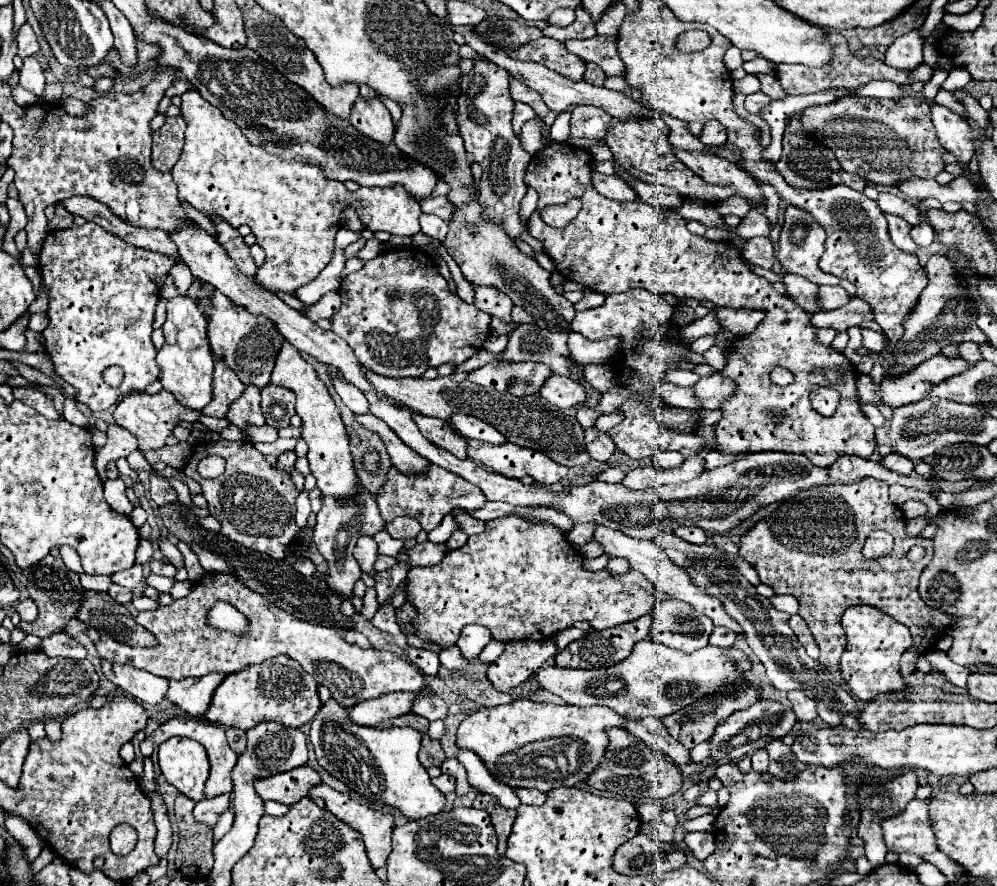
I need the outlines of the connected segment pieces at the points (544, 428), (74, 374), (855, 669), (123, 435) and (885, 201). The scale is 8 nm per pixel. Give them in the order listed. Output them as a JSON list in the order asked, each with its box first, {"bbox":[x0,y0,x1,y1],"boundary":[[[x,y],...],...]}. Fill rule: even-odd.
[{"bbox":[364,368,590,468],"boundary":[[[364,368],[364,372],[366,372],[366,380],[370,380],[370,384],[374,386],[374,390],[376,390],[376,392],[382,392],[384,396],[390,396],[392,400],[400,402],[402,406],[406,406],[406,408],[410,408],[410,410],[414,410],[414,412],[420,412],[420,414],[424,414],[424,416],[434,416],[434,418],[450,420],[450,416],[452,416],[454,412],[472,414],[472,416],[476,416],[476,418],[480,418],[480,420],[488,422],[490,426],[494,426],[498,432],[502,432],[502,434],[506,436],[506,440],[508,440],[508,442],[514,442],[514,444],[518,444],[518,446],[524,446],[524,448],[534,448],[534,450],[540,450],[540,452],[544,452],[546,456],[550,456],[554,462],[558,462],[558,464],[562,464],[562,466],[568,466],[568,468],[572,468],[572,466],[586,466],[586,464],[590,462],[590,456],[588,456],[588,452],[586,452],[586,446],[584,446],[584,442],[582,442],[582,428],[580,428],[580,424],[576,422],[576,418],[574,418],[572,414],[566,414],[566,410],[560,410],[558,406],[552,406],[550,402],[546,402],[546,400],[544,400],[544,398],[540,398],[540,396],[526,396],[526,398],[516,398],[516,396],[510,396],[510,394],[490,392],[490,390],[484,390],[484,388],[480,388],[480,386],[476,386],[476,384],[470,384],[470,382],[466,380],[466,376],[468,376],[466,372],[454,372],[454,374],[450,374],[450,376],[438,376],[438,378],[434,378],[434,380],[424,380],[424,378],[386,378],[386,376],[378,376],[376,372],[368,372],[366,368]]]},{"bbox":[40,222,174,412],"boundary":[[[92,222],[68,230],[56,230],[46,236],[40,254],[42,282],[50,296],[50,324],[42,332],[46,338],[44,346],[54,362],[56,374],[76,388],[76,402],[86,404],[92,412],[108,410],[116,404],[118,394],[126,394],[130,388],[144,390],[158,380],[160,370],[156,366],[156,348],[150,338],[154,330],[154,306],[160,300],[160,288],[154,280],[166,276],[172,264],[174,262],[168,256],[136,248]],[[110,366],[120,366],[124,370],[124,386],[112,388],[104,384],[102,372]]]},{"bbox":[842,606,912,702],"boundary":[[[854,606],[842,616],[842,628],[846,628],[846,650],[842,654],[842,676],[848,680],[852,694],[864,702],[874,700],[874,696],[884,692],[904,690],[904,678],[898,674],[898,660],[910,648],[912,636],[906,626],[890,618],[888,614],[870,608]]]},{"bbox":[94,424,138,482],"boundary":[[[110,424],[106,434],[108,434],[108,442],[100,450],[96,450],[96,458],[94,458],[94,468],[102,482],[106,482],[106,464],[110,460],[118,460],[118,458],[128,456],[130,452],[138,450],[136,436],[126,432],[118,424]]]},{"bbox":[876,192,920,224],"boundary":[[[882,192],[876,200],[878,208],[882,208],[882,212],[886,214],[896,214],[900,218],[904,218],[906,222],[910,224],[918,224],[920,220],[920,214],[918,214],[918,208],[914,204],[910,204],[908,200],[900,198],[900,196],[894,196],[890,192]]]}]

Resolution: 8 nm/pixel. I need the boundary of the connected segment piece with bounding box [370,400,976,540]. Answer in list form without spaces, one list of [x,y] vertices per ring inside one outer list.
[[[378,400],[374,404],[370,404],[370,412],[378,418],[382,418],[394,432],[396,436],[410,446],[414,452],[422,454],[422,458],[426,458],[432,464],[438,464],[462,478],[466,478],[468,482],[476,484],[488,502],[506,502],[512,506],[522,506],[522,508],[554,508],[566,516],[570,516],[574,520],[574,524],[580,522],[596,522],[602,524],[606,528],[614,528],[618,532],[626,532],[626,536],[632,538],[644,538],[644,540],[652,540],[654,536],[658,536],[664,530],[676,530],[678,526],[698,526],[702,530],[706,530],[708,534],[716,536],[726,536],[730,534],[744,518],[748,518],[752,512],[756,512],[758,504],[772,504],[772,502],[782,502],[788,500],[790,496],[796,496],[800,490],[812,488],[812,486],[822,486],[822,484],[854,484],[866,476],[872,476],[876,480],[884,480],[886,484],[902,484],[914,490],[922,490],[922,492],[930,492],[934,488],[942,490],[942,492],[964,492],[968,490],[976,478],[968,478],[962,482],[948,482],[942,480],[934,474],[930,476],[920,476],[918,472],[912,472],[908,476],[904,474],[896,474],[888,468],[884,468],[882,464],[874,462],[874,460],[866,460],[866,458],[858,458],[858,456],[842,456],[838,458],[832,466],[828,468],[818,468],[814,464],[808,462],[808,458],[800,456],[800,454],[784,454],[784,452],[760,452],[760,454],[750,454],[748,458],[736,460],[732,464],[726,464],[722,468],[714,468],[710,472],[702,472],[698,478],[690,480],[690,482],[682,482],[682,484],[666,484],[666,486],[658,486],[658,488],[646,488],[646,490],[630,490],[622,484],[606,484],[606,482],[590,482],[584,486],[574,486],[568,492],[548,492],[542,486],[526,486],[516,478],[508,478],[496,472],[488,472],[486,468],[482,468],[480,464],[472,462],[472,460],[460,460],[454,454],[438,448],[436,444],[430,444],[430,440],[426,440],[418,426],[412,420],[410,410],[406,408],[398,408],[392,404],[386,404],[384,400]]]

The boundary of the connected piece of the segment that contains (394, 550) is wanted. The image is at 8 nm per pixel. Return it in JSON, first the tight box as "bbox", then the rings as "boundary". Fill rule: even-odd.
{"bbox":[374,530,404,556],"boundary":[[[386,530],[384,532],[376,532],[374,540],[378,544],[378,552],[384,554],[384,556],[396,556],[404,548],[404,542],[390,538],[390,534]]]}

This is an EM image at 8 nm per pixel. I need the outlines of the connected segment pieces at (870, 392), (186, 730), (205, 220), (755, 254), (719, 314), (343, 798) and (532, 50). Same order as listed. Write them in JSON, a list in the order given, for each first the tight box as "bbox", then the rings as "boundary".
[{"bbox":[856,356,972,408],"boundary":[[[934,356],[918,366],[914,366],[912,370],[908,372],[900,372],[900,374],[892,374],[892,376],[884,376],[882,382],[878,386],[874,386],[872,378],[866,376],[866,374],[856,374],[856,390],[858,390],[858,400],[860,402],[872,402],[872,404],[886,404],[890,408],[898,408],[898,406],[906,406],[906,404],[912,404],[912,402],[918,402],[922,398],[928,396],[930,388],[934,384],[940,384],[942,380],[954,376],[954,374],[960,374],[964,372],[966,368],[970,368],[972,364],[968,364],[966,360],[962,358],[946,358],[946,356]]]},{"bbox":[140,716,236,798],"boundary":[[[176,716],[176,718],[170,718],[166,720],[164,724],[160,724],[160,728],[150,736],[145,738],[140,744],[140,750],[143,756],[151,756],[154,750],[154,744],[162,744],[164,740],[172,738],[172,736],[186,736],[186,738],[192,738],[196,742],[200,742],[206,752],[208,752],[208,758],[210,758],[210,778],[206,782],[206,798],[212,798],[212,796],[218,796],[218,794],[226,794],[232,790],[232,768],[236,766],[236,752],[228,746],[226,742],[226,736],[224,736],[224,730],[220,724],[210,724],[210,722],[196,722],[192,720],[190,716],[188,718],[182,718],[182,716]]]},{"bbox":[181,202,216,237],"boundary":[[[182,202],[181,205],[191,220],[199,224],[210,235],[216,237],[216,230],[211,220],[205,214],[198,212],[198,210],[193,208],[190,204],[186,204],[186,202]]]},{"bbox":[742,238,774,270],"boundary":[[[752,238],[748,240],[742,258],[750,264],[762,266],[766,270],[770,270],[774,266],[774,244],[770,238]]]},{"bbox":[716,308,764,336],"boundary":[[[716,308],[716,318],[722,328],[730,330],[736,336],[746,336],[754,332],[754,328],[760,324],[764,314],[760,310],[748,310],[748,308]]]},{"bbox":[310,784,394,870],"boundary":[[[318,784],[316,788],[312,788],[310,798],[322,798],[330,812],[334,812],[334,814],[338,812],[338,820],[342,820],[344,824],[348,824],[350,828],[354,828],[356,832],[362,834],[362,840],[366,844],[366,852],[368,852],[368,858],[370,858],[370,864],[374,870],[386,866],[386,860],[392,852],[392,848],[390,848],[390,834],[394,830],[394,816],[392,814],[384,814],[380,810],[372,810],[368,806],[362,806],[356,800],[352,800],[348,794],[340,794],[326,784]]]},{"bbox":[506,36,586,82],"boundary":[[[542,36],[534,42],[528,42],[526,46],[518,48],[518,50],[506,50],[506,52],[518,60],[538,62],[538,64],[574,80],[574,82],[582,80],[582,74],[586,68],[584,60],[570,54],[562,42],[546,38],[546,36]]]}]

